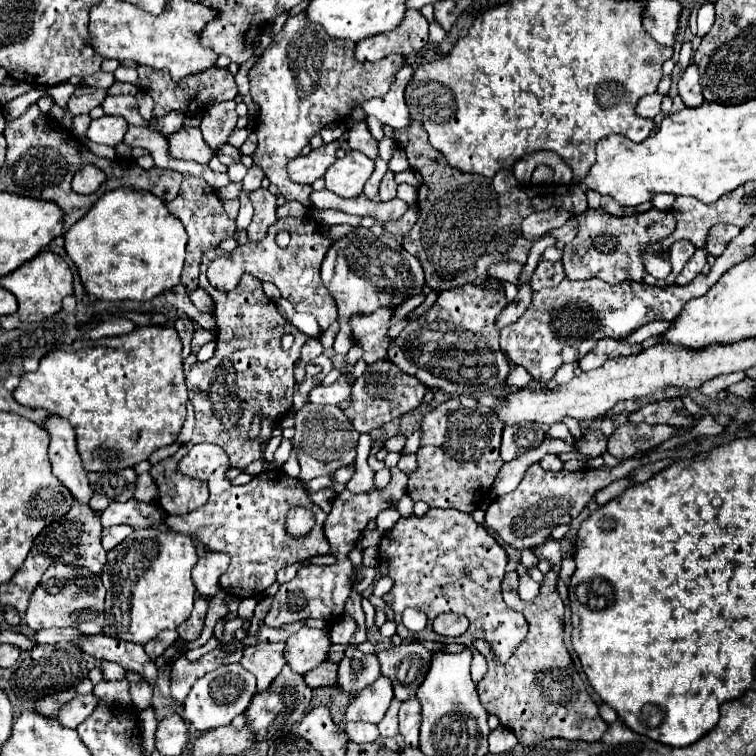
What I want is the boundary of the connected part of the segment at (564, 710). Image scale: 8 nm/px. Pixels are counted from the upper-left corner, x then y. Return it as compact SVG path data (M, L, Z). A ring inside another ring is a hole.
M549 570L541 582L539 594L533 600L519 598L519 574L507 572L503 580L503 600L509 608L519 610L529 622L529 634L513 652L507 664L495 664L493 651L488 644L489 670L481 682L477 682L477 692L481 704L489 714L495 714L503 726L513 730L521 744L535 744L541 738L561 736L567 740L587 740L597 742L607 724L599 716L597 704L591 700L565 644L563 644L563 600L557 592L557 570Z

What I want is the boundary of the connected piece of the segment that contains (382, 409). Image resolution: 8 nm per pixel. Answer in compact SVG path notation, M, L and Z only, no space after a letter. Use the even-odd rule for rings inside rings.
M379 360L379 362L371 364L367 368L367 372L353 382L351 398L347 402L339 404L339 408L349 418L353 428L363 434L363 432L381 428L385 422L391 422L393 418L399 418L399 416L407 414L409 410L415 410L421 404L425 392L427 392L427 386L423 386L415 376L405 374L389 360Z

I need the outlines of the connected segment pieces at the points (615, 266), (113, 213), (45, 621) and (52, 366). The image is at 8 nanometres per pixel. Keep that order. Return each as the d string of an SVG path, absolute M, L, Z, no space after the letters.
M597 208L577 214L575 220L577 236L563 250L563 268L567 278L601 278L609 284L617 284L623 280L657 284L657 278L651 278L651 274L647 274L643 266L643 254L647 254L647 248L665 240L665 236L669 236L675 230L675 218L669 210L651 208L643 214L633 216L609 216L603 208Z
M111 190L65 232L65 252L75 262L81 282L99 300L151 300L181 280L187 234L183 224L165 208L161 198L145 190Z
M51 564L51 568L45 570L39 586L35 586L35 590L31 594L31 602L25 612L25 622L33 630L55 626L55 628L77 628L83 634L99 634L99 632L103 632L103 610L105 610L105 590L103 590L103 584L99 582L97 574L91 574L85 568Z
M147 326L147 328L137 328L137 330L133 330L133 332L129 332L129 334L123 334L123 336L115 336L115 338L99 338L99 340L95 340L95 342L85 340L85 342L89 342L89 346L87 346L87 348L79 348L79 350L71 350L71 352L67 352L67 350L55 350L55 352L49 352L45 358L41 358L41 364L39 364L37 372L27 372L27 374L23 374L23 376L21 376L19 386L13 390L15 400L17 400L19 404L23 404L23 406L31 406L31 408L45 408L47 412L57 414L57 416L61 416L61 418L69 420L69 422L71 422L71 426L75 428L75 434L77 434L77 452L79 452L79 456L81 456L81 460L83 460L83 468L85 468L87 472L113 472L113 470L131 468L131 466L139 464L141 460L147 460L147 458L149 458L149 456L151 456L157 448L173 444L173 442L177 440L177 436L179 436L179 430L181 430L183 422L185 422L185 404L187 404L187 386L185 386L185 376L183 376L183 358L181 358L181 348L183 348L183 346L181 346L181 340L179 340L179 336L177 336L177 330L175 330L175 328L167 328L167 326Z

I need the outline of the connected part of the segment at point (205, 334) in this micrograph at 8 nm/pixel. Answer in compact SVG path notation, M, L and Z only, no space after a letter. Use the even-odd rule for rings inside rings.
M197 328L195 334L193 334L193 340L191 340L191 354L197 354L199 348L201 348L203 344L207 344L211 338L213 338L213 332L209 332L209 330L205 330L205 328Z

